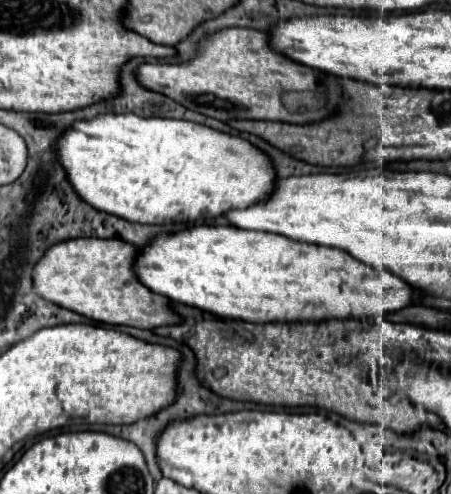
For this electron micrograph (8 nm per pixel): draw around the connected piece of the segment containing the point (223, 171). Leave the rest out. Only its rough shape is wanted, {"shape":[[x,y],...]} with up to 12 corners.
{"shape":[[98,115],[56,143],[132,223],[266,201],[272,159],[182,119]]}

